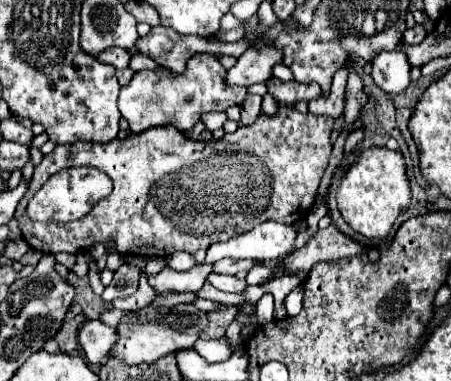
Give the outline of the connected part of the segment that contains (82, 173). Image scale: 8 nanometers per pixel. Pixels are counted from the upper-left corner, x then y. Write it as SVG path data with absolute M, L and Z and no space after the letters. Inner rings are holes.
M97 168L63 169L51 176L28 202L28 216L40 222L72 222L86 216L94 204L112 192L112 180Z

